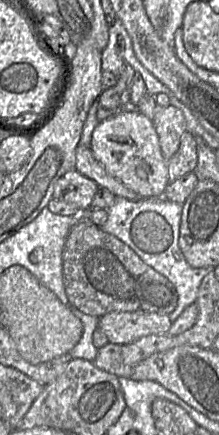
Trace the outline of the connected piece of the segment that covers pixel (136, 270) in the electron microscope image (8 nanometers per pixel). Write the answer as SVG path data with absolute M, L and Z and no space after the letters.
M89 213L76 222L66 239L63 250L63 280L71 308L97 318L112 312L147 312L169 316L176 309L179 300L175 286L164 275L142 261L123 241L93 223Z

